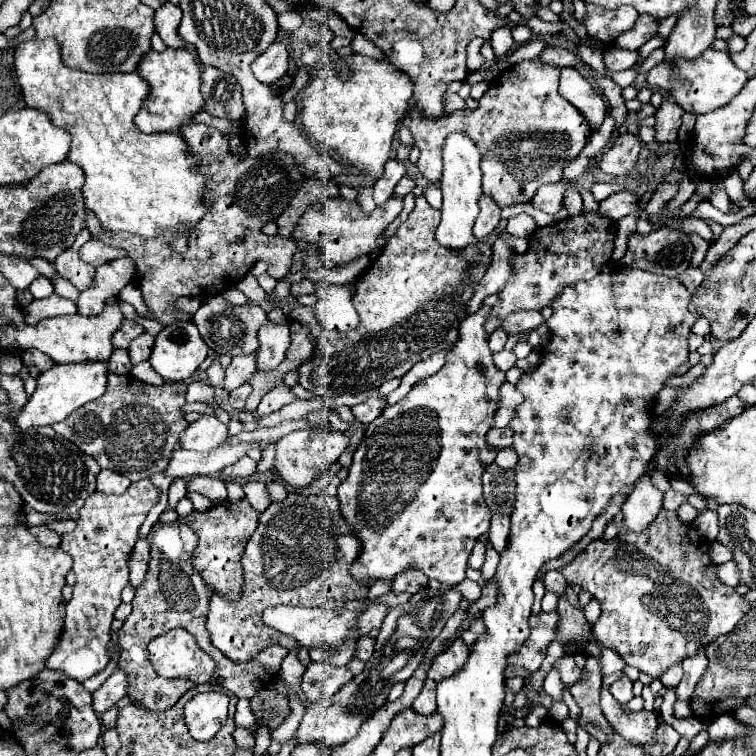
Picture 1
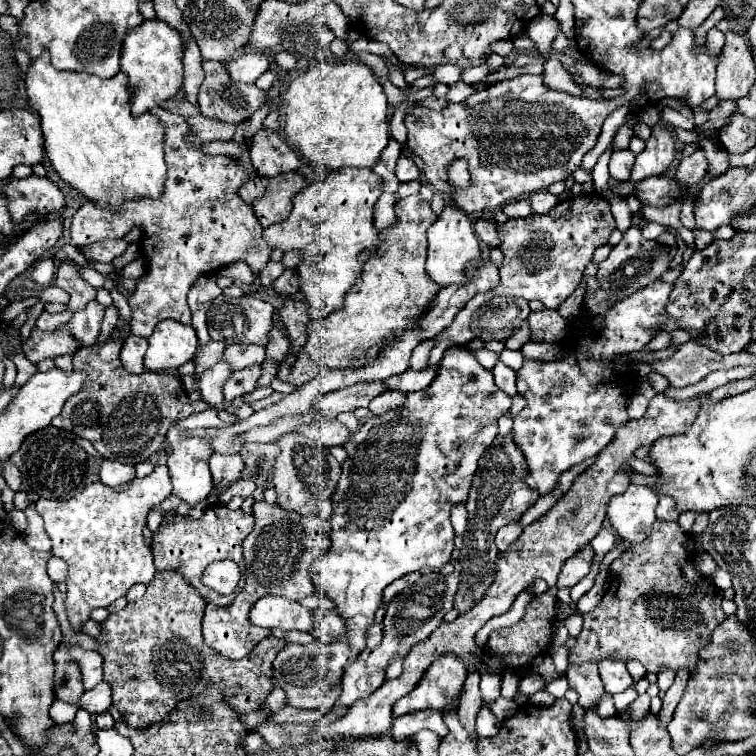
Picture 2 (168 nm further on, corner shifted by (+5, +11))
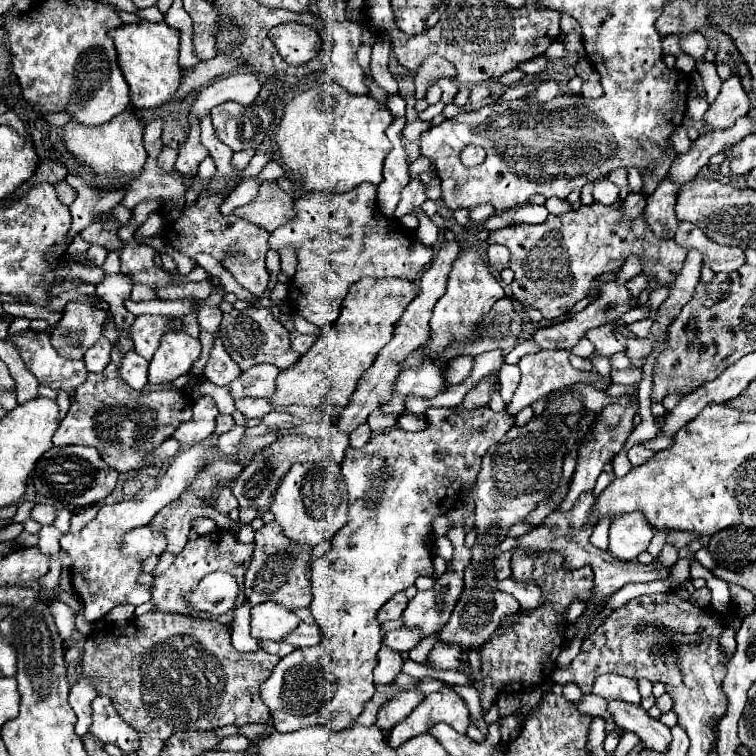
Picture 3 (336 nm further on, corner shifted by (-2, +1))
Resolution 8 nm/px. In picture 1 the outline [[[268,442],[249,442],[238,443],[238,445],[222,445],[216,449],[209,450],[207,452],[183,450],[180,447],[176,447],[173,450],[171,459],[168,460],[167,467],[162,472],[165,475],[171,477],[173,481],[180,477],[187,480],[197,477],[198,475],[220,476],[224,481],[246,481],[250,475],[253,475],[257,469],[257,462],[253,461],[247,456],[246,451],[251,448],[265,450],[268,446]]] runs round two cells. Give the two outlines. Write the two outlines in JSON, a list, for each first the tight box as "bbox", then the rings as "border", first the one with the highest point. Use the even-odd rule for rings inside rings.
[{"bbox":[162,442,268,481],"border":[[[268,442],[238,443],[238,445],[222,445],[207,452],[183,450],[176,447],[173,450],[167,467],[162,472],[171,477],[173,481],[180,477],[187,480],[198,475],[219,476],[221,470],[232,463],[236,463],[240,457],[246,455],[251,448],[265,450]]]},{"bbox":[219,455,257,481],"border":[[[244,455],[244,457],[240,457],[236,463],[232,463],[232,465],[228,465],[221,470],[219,476],[224,481],[246,481],[250,475],[253,475],[257,469],[257,462],[253,461],[250,457]]]}]

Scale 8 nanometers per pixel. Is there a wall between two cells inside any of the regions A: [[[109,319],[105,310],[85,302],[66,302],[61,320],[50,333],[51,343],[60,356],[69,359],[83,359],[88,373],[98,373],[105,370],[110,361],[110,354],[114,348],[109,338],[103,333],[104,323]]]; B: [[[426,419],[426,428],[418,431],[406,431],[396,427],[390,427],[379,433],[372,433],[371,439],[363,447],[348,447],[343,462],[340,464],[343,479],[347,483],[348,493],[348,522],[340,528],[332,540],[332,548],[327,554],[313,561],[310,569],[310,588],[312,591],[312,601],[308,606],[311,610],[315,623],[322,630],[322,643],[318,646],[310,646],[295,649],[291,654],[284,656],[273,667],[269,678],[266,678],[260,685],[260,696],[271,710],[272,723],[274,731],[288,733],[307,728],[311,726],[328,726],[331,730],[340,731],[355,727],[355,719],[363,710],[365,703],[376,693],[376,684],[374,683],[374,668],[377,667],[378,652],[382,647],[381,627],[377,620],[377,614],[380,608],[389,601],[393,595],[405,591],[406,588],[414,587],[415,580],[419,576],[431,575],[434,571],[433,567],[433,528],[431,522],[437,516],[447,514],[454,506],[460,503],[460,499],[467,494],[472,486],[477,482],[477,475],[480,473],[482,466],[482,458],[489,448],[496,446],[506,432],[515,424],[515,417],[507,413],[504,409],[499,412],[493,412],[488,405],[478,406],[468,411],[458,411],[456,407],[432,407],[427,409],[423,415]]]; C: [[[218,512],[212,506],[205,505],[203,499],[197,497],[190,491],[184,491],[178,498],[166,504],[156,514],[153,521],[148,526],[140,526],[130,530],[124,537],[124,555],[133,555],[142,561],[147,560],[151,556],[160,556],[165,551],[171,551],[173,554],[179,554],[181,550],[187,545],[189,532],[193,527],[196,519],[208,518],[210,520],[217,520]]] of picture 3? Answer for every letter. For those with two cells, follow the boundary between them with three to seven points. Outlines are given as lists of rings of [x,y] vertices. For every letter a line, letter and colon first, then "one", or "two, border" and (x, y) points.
A: two, border (102, 331), (84, 352), (82, 358)
B: one
C: two, border (149, 526), (153, 529), (161, 528), (163, 530), (166, 550)

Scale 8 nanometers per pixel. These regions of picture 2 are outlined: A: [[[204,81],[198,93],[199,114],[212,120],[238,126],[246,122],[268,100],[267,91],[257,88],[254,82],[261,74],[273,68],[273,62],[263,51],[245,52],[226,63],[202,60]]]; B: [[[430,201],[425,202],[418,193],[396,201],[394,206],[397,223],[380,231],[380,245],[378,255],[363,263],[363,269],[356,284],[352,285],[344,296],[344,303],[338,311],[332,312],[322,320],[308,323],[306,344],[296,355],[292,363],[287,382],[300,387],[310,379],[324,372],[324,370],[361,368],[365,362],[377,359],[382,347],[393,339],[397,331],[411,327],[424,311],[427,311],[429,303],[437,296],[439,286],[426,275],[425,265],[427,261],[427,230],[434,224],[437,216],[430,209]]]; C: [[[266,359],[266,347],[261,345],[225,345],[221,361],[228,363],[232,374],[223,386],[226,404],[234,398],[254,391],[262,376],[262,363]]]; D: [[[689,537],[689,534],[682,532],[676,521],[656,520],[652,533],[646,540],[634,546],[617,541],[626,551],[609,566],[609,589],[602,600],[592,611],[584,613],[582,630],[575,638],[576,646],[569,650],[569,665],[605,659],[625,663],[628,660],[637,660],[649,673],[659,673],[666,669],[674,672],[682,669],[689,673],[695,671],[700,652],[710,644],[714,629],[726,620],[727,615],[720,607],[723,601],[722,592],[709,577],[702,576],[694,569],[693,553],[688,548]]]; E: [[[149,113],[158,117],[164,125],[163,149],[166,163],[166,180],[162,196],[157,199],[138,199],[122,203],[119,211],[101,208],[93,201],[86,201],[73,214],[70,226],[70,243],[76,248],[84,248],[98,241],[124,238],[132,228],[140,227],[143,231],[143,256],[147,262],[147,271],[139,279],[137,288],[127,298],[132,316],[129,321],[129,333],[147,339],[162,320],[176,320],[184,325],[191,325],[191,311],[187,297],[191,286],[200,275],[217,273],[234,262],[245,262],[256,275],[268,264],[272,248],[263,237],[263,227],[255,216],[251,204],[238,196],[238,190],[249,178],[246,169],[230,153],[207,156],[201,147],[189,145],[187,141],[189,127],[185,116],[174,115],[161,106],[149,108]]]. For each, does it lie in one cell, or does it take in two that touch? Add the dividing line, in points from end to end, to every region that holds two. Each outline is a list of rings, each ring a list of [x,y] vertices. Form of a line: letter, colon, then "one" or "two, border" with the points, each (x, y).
A: two, border (223, 63), (222, 65), (225, 70), (235, 80), (253, 84)
B: one
C: two, border (261, 364), (252, 363), (249, 366), (232, 371)
D: one
E: one

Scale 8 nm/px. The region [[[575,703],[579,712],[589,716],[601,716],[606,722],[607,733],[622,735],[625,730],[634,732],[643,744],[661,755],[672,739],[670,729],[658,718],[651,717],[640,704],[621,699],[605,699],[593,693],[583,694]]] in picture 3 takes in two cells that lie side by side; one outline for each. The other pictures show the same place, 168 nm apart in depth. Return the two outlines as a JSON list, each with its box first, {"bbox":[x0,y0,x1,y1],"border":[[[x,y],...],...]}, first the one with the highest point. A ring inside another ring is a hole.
[{"bbox":[575,693,624,735],"border":[[[593,693],[583,694],[575,703],[579,712],[589,716],[601,716],[606,722],[607,733],[618,733],[622,735],[624,730],[620,726],[614,725],[610,719],[609,711],[606,709],[606,699],[602,696],[596,696]]]},{"bbox":[606,699,672,755],"border":[[[606,699],[606,709],[614,725],[620,726],[624,731],[634,732],[643,744],[663,755],[672,739],[670,729],[639,705],[621,699]]]}]

